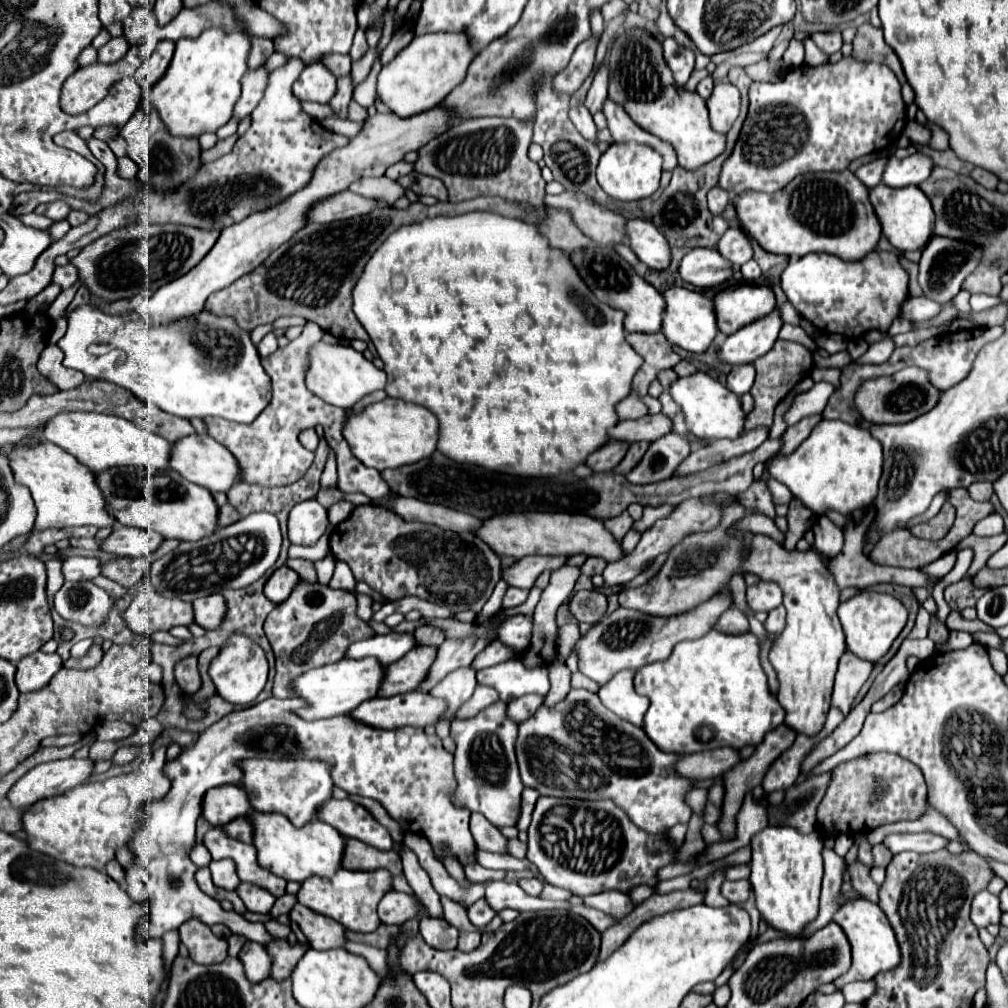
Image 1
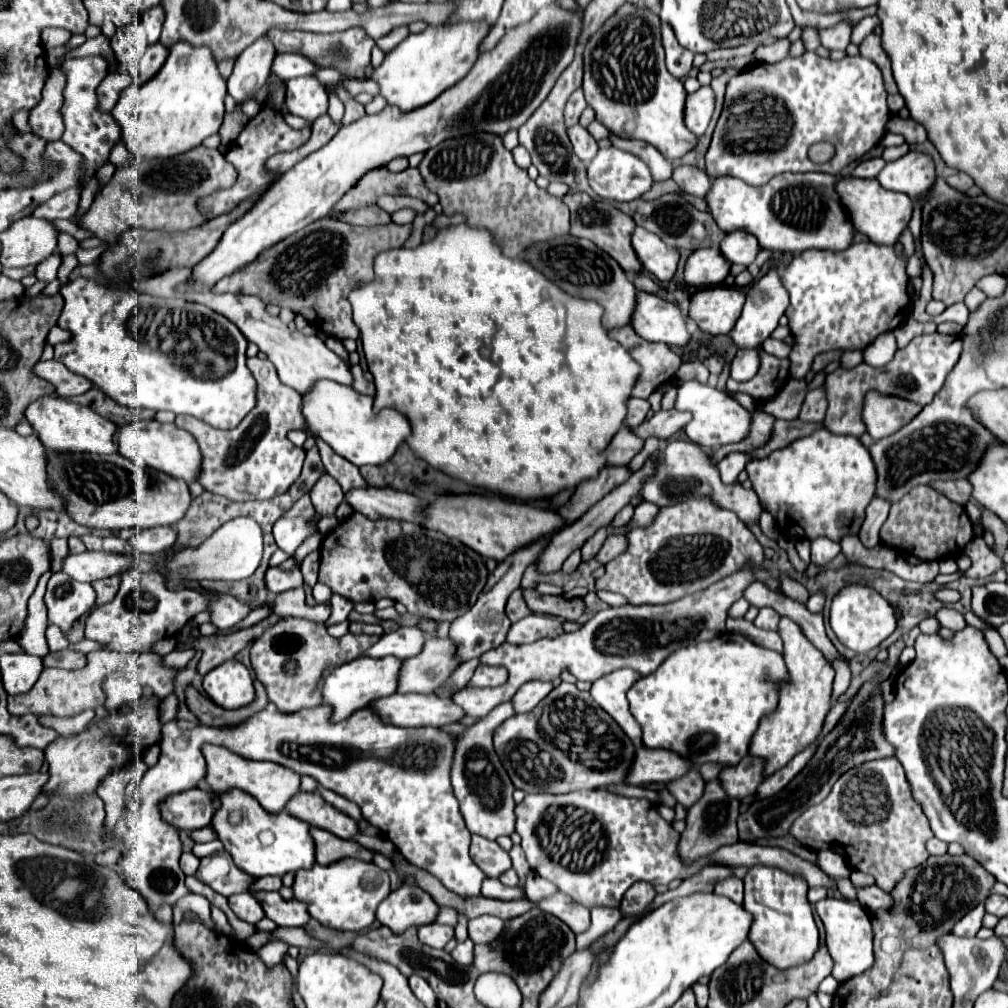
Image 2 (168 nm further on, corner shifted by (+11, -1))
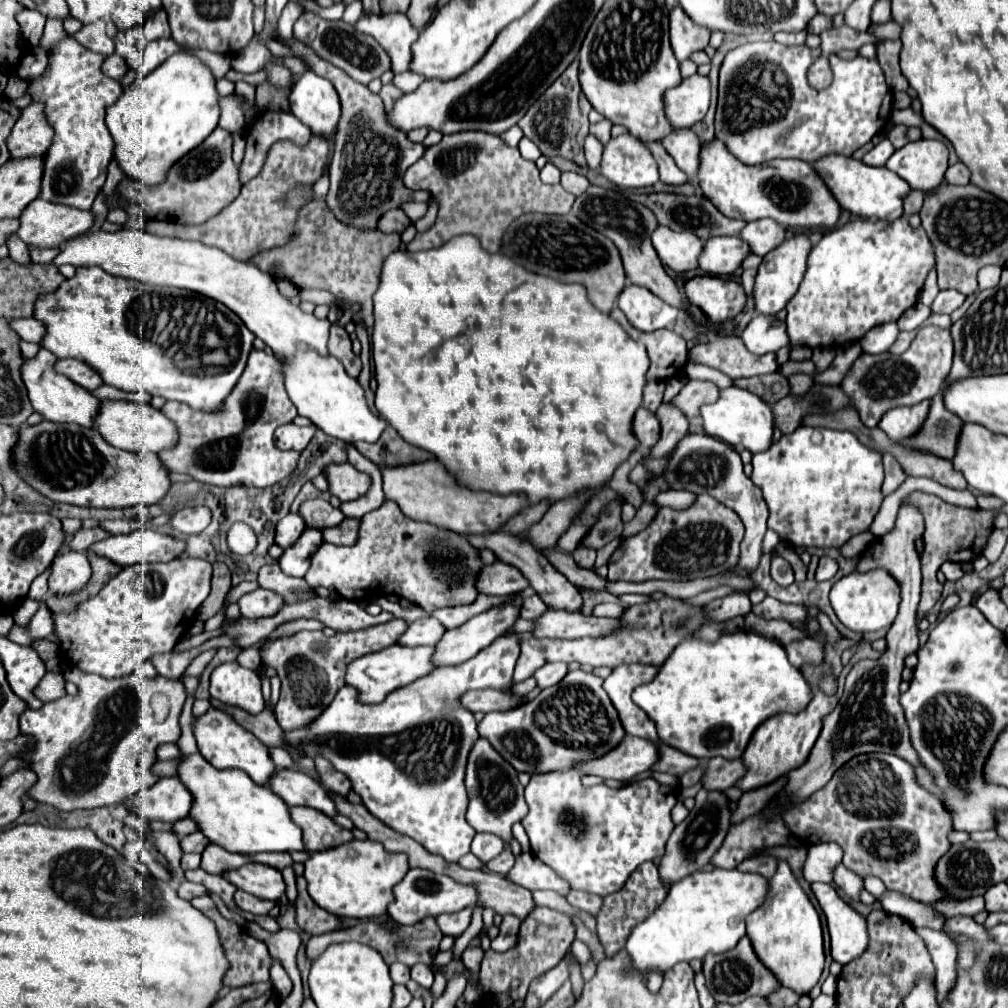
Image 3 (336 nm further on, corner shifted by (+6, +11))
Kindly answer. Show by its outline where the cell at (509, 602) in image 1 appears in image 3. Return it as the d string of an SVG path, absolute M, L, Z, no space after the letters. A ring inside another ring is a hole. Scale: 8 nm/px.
M531 596L531 598L525 598L523 600L523 606L521 606L521 618L525 620L533 620L537 618L541 612L545 612L545 602L539 598L539 596Z

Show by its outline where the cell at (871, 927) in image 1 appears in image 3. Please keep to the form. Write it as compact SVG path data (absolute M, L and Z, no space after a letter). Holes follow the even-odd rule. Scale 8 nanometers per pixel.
M813 884L813 894L827 916L831 934L831 956L839 964L849 964L859 958L869 944L867 920L845 900L841 900L831 884Z

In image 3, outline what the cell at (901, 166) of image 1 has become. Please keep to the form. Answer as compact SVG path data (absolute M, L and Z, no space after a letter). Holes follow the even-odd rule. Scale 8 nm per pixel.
M917 140L895 150L885 164L899 174L913 190L933 190L941 184L947 170L947 148L939 140Z

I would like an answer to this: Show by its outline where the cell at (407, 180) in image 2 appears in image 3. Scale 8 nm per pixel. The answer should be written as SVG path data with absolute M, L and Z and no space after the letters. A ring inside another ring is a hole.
M291 40L289 46L295 50L299 58L303 58L309 64L313 72L317 72L321 78L327 78L339 92L343 116L339 120L335 154L333 154L333 162L329 168L331 188L325 198L331 212L339 220L345 220L349 224L373 228L381 212L387 212L389 208L399 208L401 202L405 200L427 202L431 198L431 192L409 190L401 182L401 176L405 174L405 170L423 156L425 146L409 142L407 134L397 132L395 128L389 128L389 124L381 120L381 116L385 114L383 102L367 86L355 82L341 68L329 64L327 60L313 56L313 52L309 52L307 48L301 48L297 40Z

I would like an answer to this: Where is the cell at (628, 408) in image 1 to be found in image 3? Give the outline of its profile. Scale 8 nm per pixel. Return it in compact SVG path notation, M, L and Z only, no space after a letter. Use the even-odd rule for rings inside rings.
M647 382L643 390L643 408L647 408L649 412L655 412L661 406L663 390L665 390L663 382Z

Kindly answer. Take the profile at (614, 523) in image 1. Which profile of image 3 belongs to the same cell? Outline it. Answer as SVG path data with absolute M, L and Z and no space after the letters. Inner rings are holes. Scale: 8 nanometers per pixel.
M579 546L573 550L573 560L577 562L579 568L593 568L595 562L595 548L587 548L587 546Z

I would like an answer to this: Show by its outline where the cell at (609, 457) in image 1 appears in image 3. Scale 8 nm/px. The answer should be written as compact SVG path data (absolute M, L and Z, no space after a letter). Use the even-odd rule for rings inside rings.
M639 408L633 418L633 434L641 450L649 452L659 440L659 420L655 418L655 414L647 412L645 408Z

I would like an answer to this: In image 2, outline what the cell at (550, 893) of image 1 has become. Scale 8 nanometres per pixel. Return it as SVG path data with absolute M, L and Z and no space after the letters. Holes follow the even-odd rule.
M484 878L484 884L482 884L482 888L480 888L480 894L486 896L486 898L496 898L496 900L522 898L522 890L520 890L520 888L504 886L498 878Z

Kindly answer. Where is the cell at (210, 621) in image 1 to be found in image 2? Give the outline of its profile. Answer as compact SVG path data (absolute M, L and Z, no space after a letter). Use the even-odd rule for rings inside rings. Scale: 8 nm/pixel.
M224 594L224 596L216 598L216 600L210 600L208 608L212 612L212 622L224 632L234 628L250 612L248 606L238 604L238 600L234 596L230 596L230 594Z

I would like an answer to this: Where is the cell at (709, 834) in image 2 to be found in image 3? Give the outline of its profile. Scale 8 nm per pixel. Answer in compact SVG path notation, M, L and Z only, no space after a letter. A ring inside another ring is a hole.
M701 788L695 796L695 808L689 812L689 816L675 826L669 844L667 844L667 852L661 858L661 866L659 866L659 874L663 878L663 882L667 884L675 884L679 880L683 880L685 876L693 874L695 870L701 870L711 856L717 852L717 848L721 846L729 826L731 826L731 816L733 810L729 808L729 796L725 792L719 790L705 790Z

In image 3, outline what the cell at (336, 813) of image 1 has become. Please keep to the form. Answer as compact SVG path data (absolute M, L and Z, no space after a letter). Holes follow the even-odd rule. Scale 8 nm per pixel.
M277 770L271 790L281 796L289 806L309 806L327 814L329 818L337 816L333 798L325 792L325 788L321 788L321 784L313 776L305 772Z

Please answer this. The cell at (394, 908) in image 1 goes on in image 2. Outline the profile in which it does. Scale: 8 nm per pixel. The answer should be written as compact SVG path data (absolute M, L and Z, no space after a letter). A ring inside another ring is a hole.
M400 884L390 896L380 902L376 920L392 932L404 932L410 926L424 926L436 922L438 904L414 884Z

